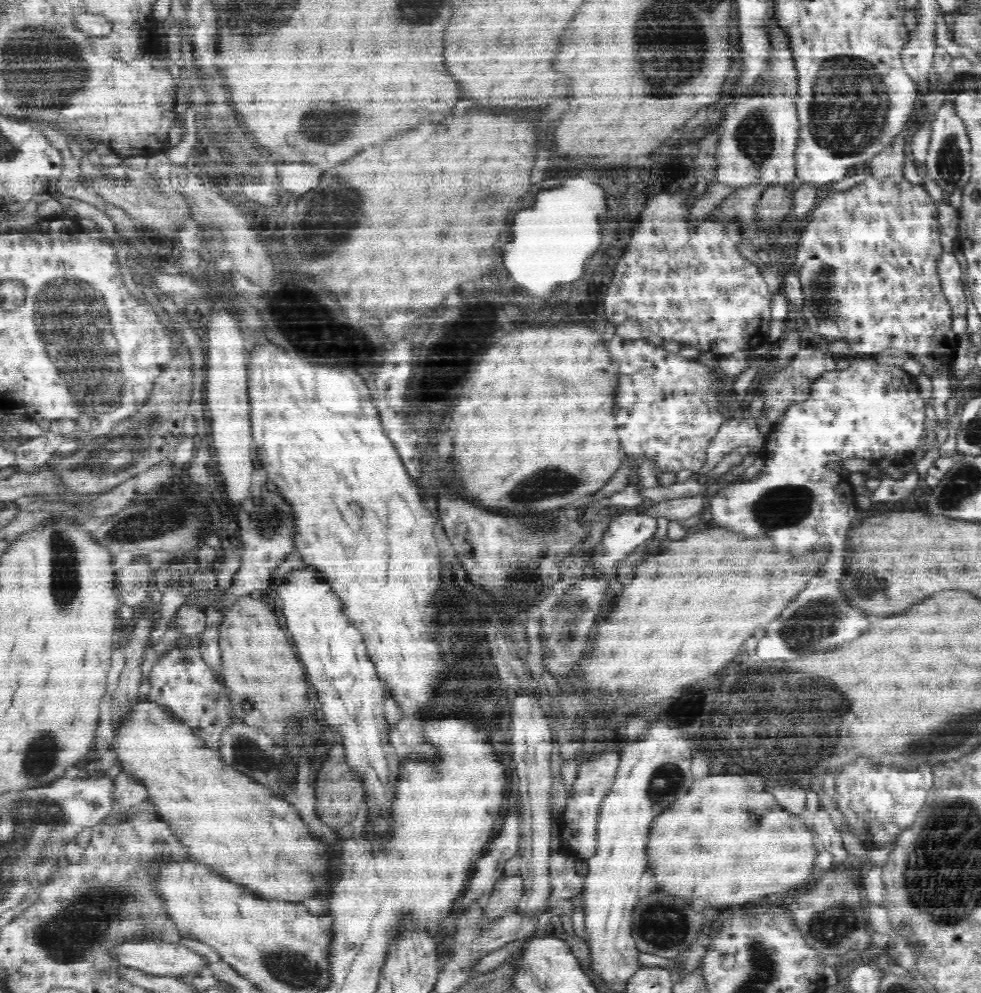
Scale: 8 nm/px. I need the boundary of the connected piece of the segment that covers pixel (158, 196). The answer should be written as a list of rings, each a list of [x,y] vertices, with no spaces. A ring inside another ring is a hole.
[[[157,151],[155,154],[147,157],[147,167],[144,169],[145,176],[151,180],[151,185],[142,186],[134,185],[132,179],[126,174],[119,179],[111,179],[110,181],[102,181],[97,177],[94,181],[90,182],[93,188],[100,196],[110,204],[116,204],[117,207],[122,208],[130,218],[138,218],[143,226],[149,227],[152,230],[157,230],[160,234],[170,234],[170,236],[177,236],[188,220],[194,219],[192,215],[192,205],[188,202],[187,198],[172,189],[172,166],[164,152]],[[170,230],[170,232],[168,232]]]

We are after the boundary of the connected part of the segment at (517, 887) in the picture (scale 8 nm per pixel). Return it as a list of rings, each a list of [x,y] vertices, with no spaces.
[[[512,876],[499,880],[493,894],[483,903],[483,912],[492,917],[514,915],[523,895],[523,878]]]

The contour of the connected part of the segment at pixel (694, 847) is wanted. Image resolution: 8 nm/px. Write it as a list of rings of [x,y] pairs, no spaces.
[[[732,772],[730,776],[712,776],[711,773],[710,776],[696,780],[692,784],[692,790],[688,794],[680,796],[674,806],[656,820],[658,824],[656,824],[650,839],[650,858],[656,862],[656,872],[658,872],[656,876],[658,876],[658,882],[664,886],[666,892],[682,894],[680,897],[690,896],[690,898],[696,898],[696,896],[704,896],[712,904],[710,908],[719,908],[720,906],[729,906],[729,908],[744,907],[752,905],[750,900],[758,900],[758,898],[768,896],[768,894],[786,892],[786,890],[792,890],[792,888],[802,888],[812,878],[812,874],[816,874],[814,864],[816,864],[816,858],[820,854],[820,850],[816,846],[816,832],[806,824],[806,818],[802,814],[796,814],[796,812],[790,812],[790,810],[782,808],[772,792],[763,790],[764,786],[765,778],[759,775],[748,773],[742,776],[742,774]]]

